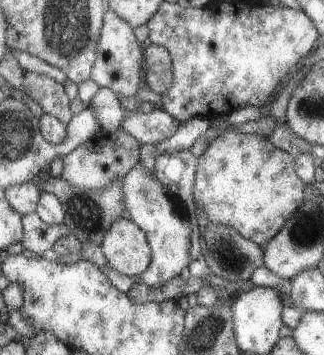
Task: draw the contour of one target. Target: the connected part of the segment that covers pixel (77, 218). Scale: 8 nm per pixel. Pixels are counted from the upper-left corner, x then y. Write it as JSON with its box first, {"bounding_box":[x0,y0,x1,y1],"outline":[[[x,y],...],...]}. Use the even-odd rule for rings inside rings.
{"bounding_box":[38,177,125,245],"outline":[[[52,177],[41,180],[39,184],[41,184],[41,188],[38,188],[40,192],[53,194],[61,202],[65,212],[62,224],[67,228],[69,234],[75,236],[80,243],[93,242],[99,245],[111,224],[121,217],[121,212],[125,209],[119,179],[109,182],[101,190],[81,190],[63,182],[60,178]]]}

